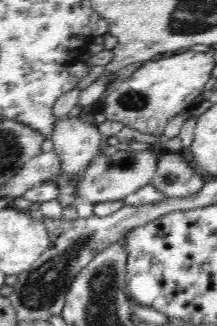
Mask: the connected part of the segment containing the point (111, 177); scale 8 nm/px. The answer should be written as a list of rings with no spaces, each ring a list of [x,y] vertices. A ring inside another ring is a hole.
[[[120,150],[108,158],[97,156],[78,179],[75,187],[76,198],[86,198],[93,206],[96,203],[109,202],[109,200],[122,200],[125,196],[152,182],[158,167],[158,160],[159,156],[153,154],[151,150],[144,150],[144,152]]]

